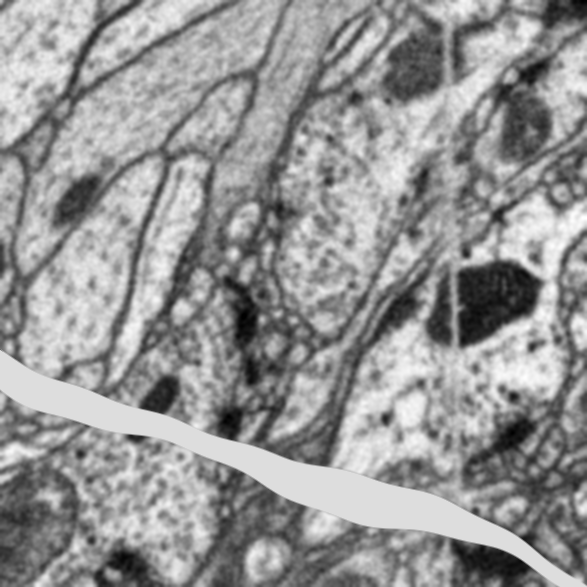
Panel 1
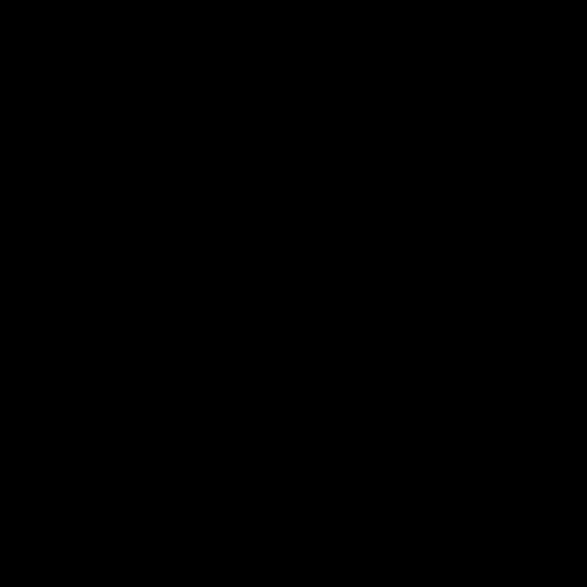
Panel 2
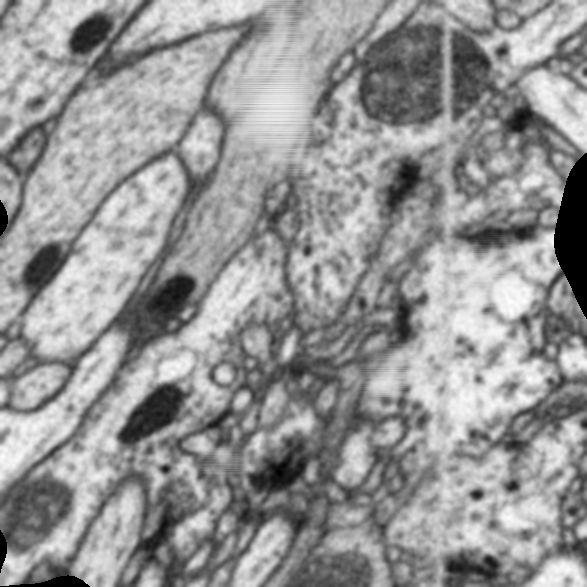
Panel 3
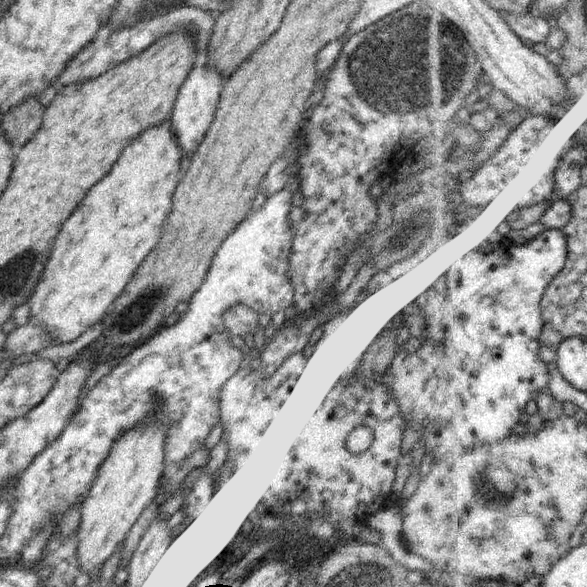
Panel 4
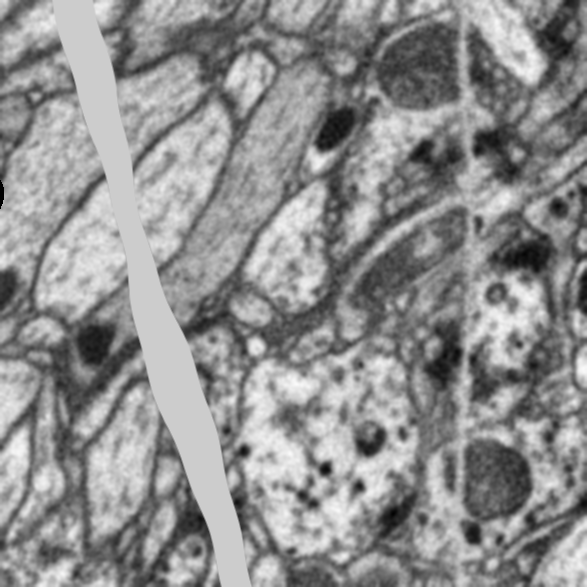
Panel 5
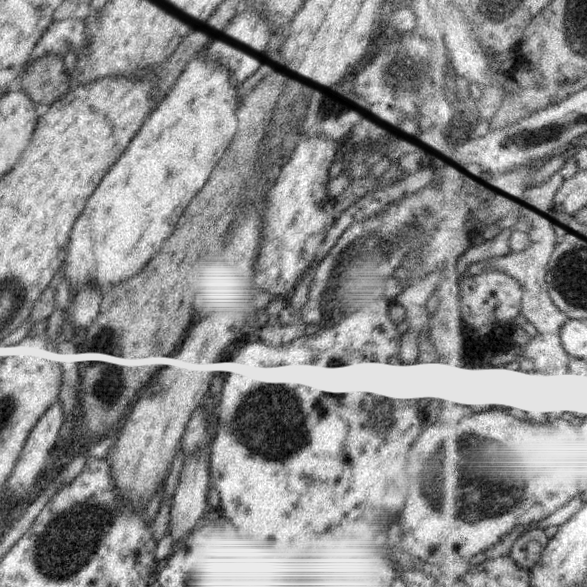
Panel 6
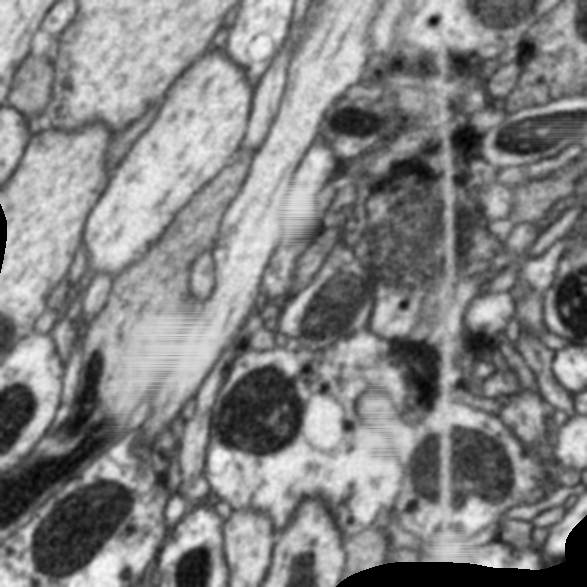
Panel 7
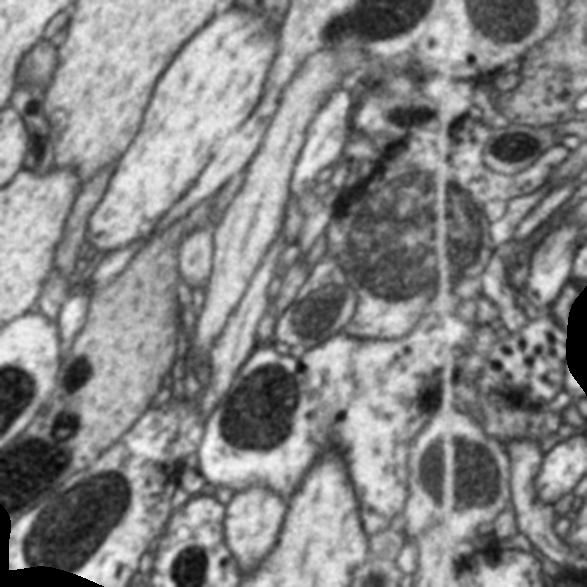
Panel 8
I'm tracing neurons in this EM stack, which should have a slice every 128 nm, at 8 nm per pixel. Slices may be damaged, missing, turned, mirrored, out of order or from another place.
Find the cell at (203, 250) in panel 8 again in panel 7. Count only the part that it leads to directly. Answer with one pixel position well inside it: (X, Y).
(203, 279)

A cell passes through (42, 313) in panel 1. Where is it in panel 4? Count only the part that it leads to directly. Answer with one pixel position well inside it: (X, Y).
(96, 251)

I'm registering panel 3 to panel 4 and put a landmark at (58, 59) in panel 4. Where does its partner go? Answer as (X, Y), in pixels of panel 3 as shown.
(60, 67)

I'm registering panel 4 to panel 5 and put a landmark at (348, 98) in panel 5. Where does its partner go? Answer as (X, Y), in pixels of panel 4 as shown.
(319, 95)

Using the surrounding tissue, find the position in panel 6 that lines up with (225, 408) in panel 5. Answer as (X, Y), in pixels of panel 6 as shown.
(210, 421)

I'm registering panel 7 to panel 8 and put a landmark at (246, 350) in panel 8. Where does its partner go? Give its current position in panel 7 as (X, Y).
(243, 347)

